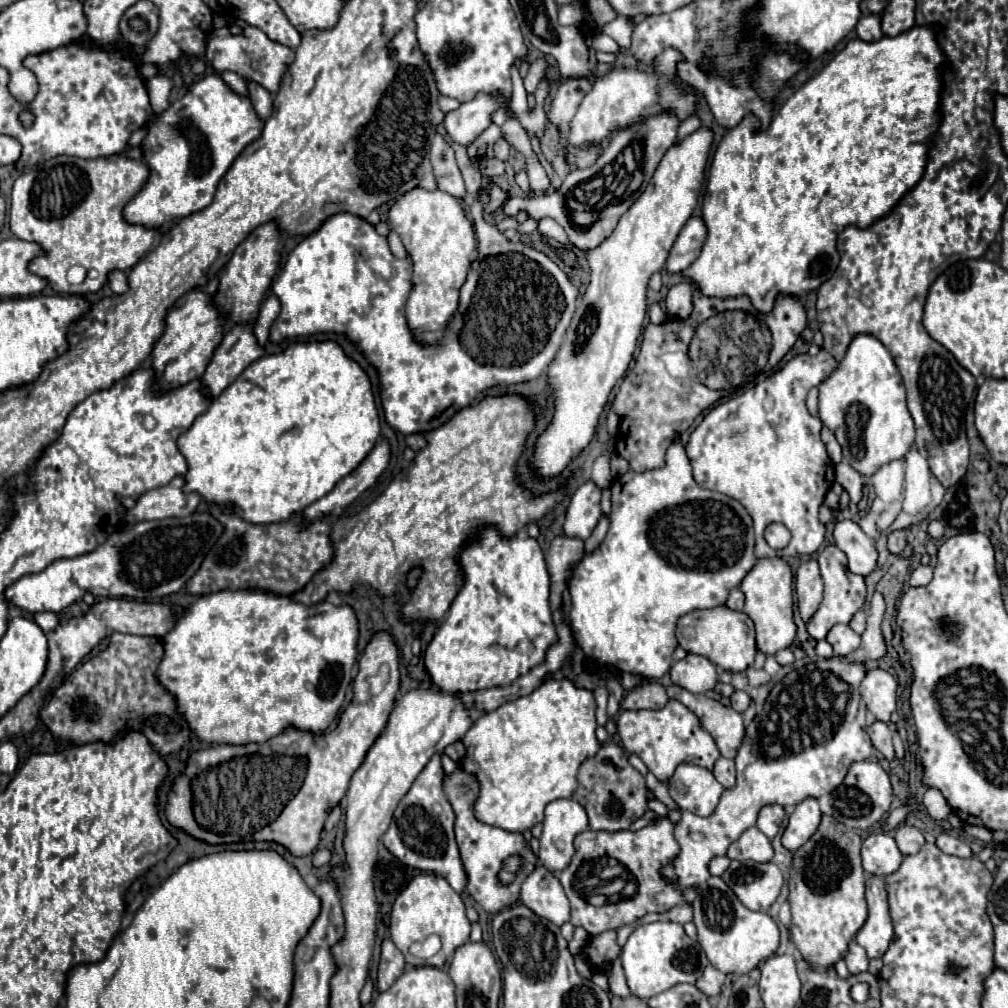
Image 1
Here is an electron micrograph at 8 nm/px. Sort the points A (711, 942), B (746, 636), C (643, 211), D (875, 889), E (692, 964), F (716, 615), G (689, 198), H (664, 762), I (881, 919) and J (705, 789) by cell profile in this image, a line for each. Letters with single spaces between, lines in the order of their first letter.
A
B F
C G
D I
E
H
J

